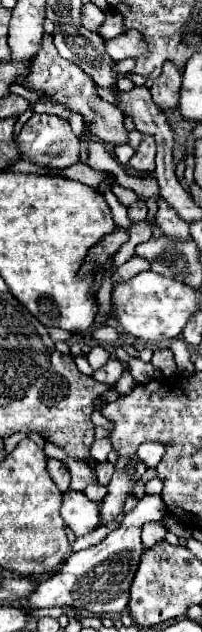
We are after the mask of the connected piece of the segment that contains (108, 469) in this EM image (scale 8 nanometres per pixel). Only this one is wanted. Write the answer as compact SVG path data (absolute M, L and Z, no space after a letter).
M108 461L96 463L96 475L98 475L98 481L100 481L102 485L106 485L106 483L110 481L112 473L114 473L114 465L112 465L112 463L108 463Z

